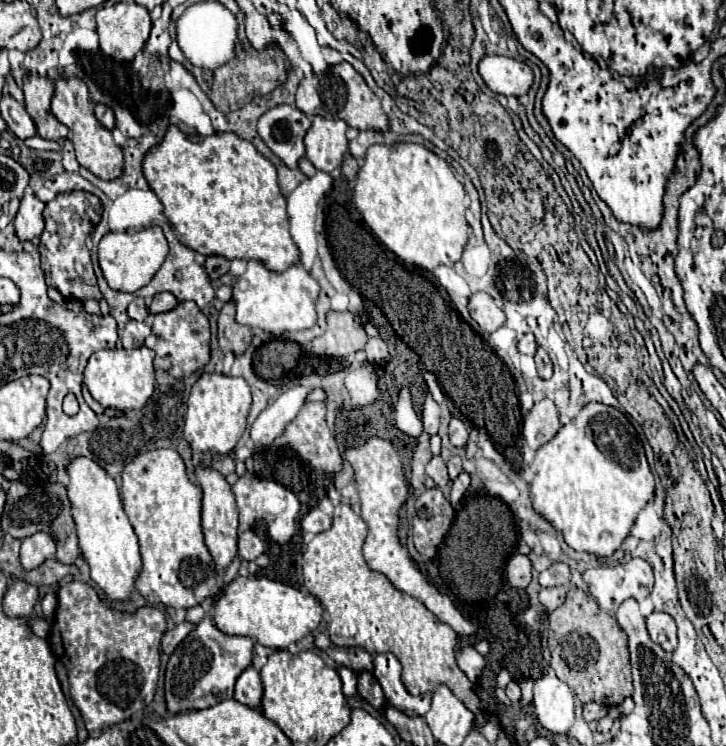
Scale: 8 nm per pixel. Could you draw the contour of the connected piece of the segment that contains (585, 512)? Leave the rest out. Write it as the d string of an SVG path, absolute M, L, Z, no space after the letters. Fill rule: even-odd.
M603 403L585 405L571 423L563 425L559 433L537 451L535 461L531 463L531 473L531 501L535 511L563 533L563 539L571 549L593 553L597 557L609 557L621 547L639 511L655 497L655 481L633 425L619 409ZM597 443L607 443L607 457L599 451Z

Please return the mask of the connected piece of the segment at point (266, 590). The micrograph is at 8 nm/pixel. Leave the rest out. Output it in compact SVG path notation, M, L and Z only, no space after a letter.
M239 577L227 587L227 595L213 607L213 621L227 635L245 635L253 641L273 647L287 649L291 643L301 641L305 635L315 631L325 615L321 601L315 595L307 595L295 587L271 581L267 577Z

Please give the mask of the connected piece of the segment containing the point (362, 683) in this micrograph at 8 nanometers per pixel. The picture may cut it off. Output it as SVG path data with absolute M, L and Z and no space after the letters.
M363 671L363 673L359 673L359 695L371 705L371 707L375 707L377 711L381 711L383 713L383 709L387 707L385 703L387 703L387 699L385 699L385 695L383 695L383 689L381 689L381 685L377 683L377 679L371 675L371 673L367 673L367 671Z

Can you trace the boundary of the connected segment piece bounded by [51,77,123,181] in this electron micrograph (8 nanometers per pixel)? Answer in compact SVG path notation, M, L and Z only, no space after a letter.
M63 79L55 81L55 95L51 103L53 115L71 131L69 141L75 147L75 157L81 167L89 169L103 181L113 181L123 175L123 151L115 145L111 131L101 127L101 123L93 115L93 103L89 103L89 93L81 79Z

